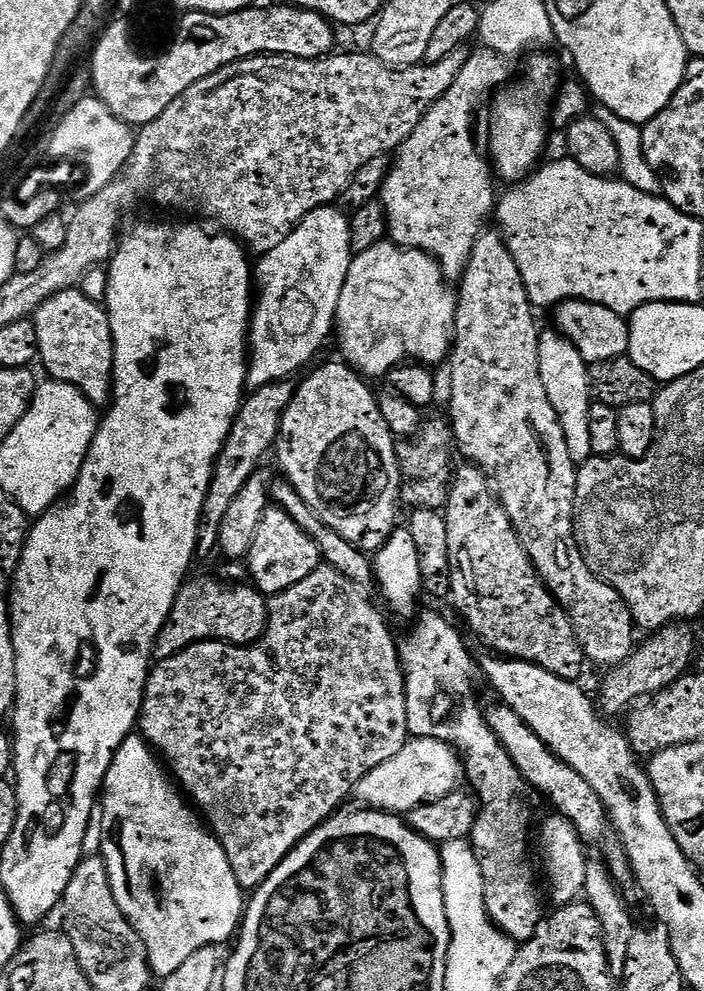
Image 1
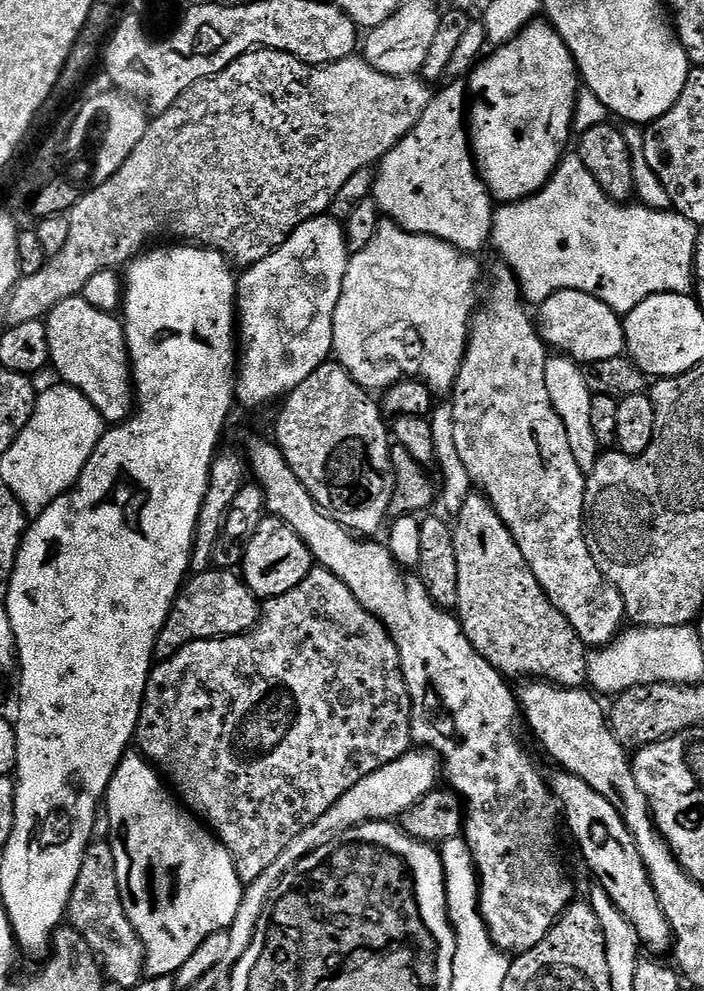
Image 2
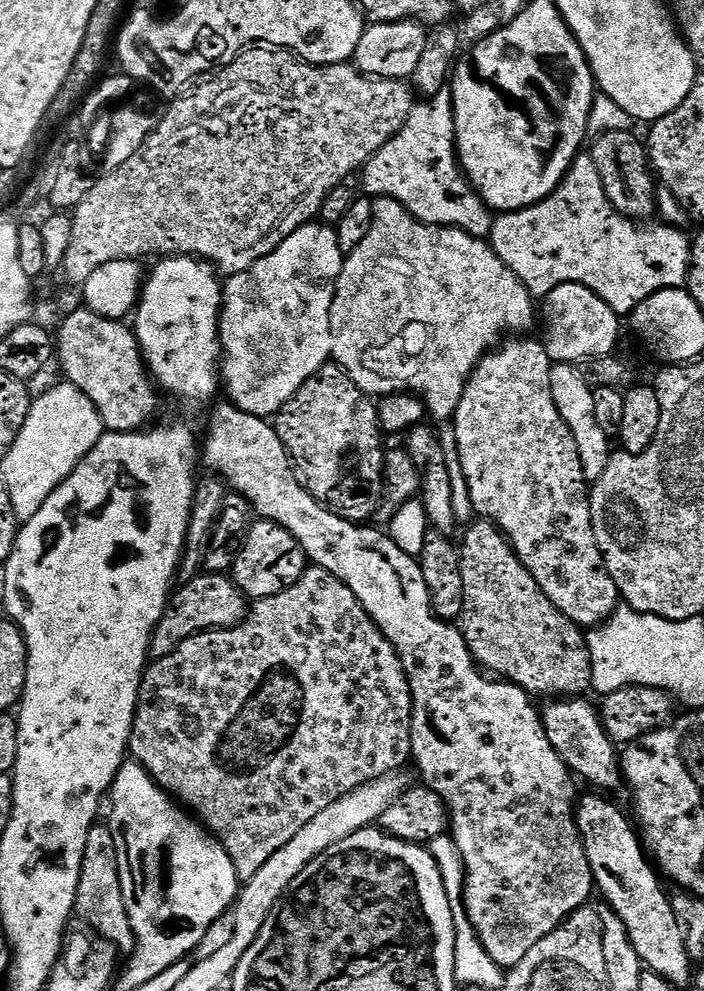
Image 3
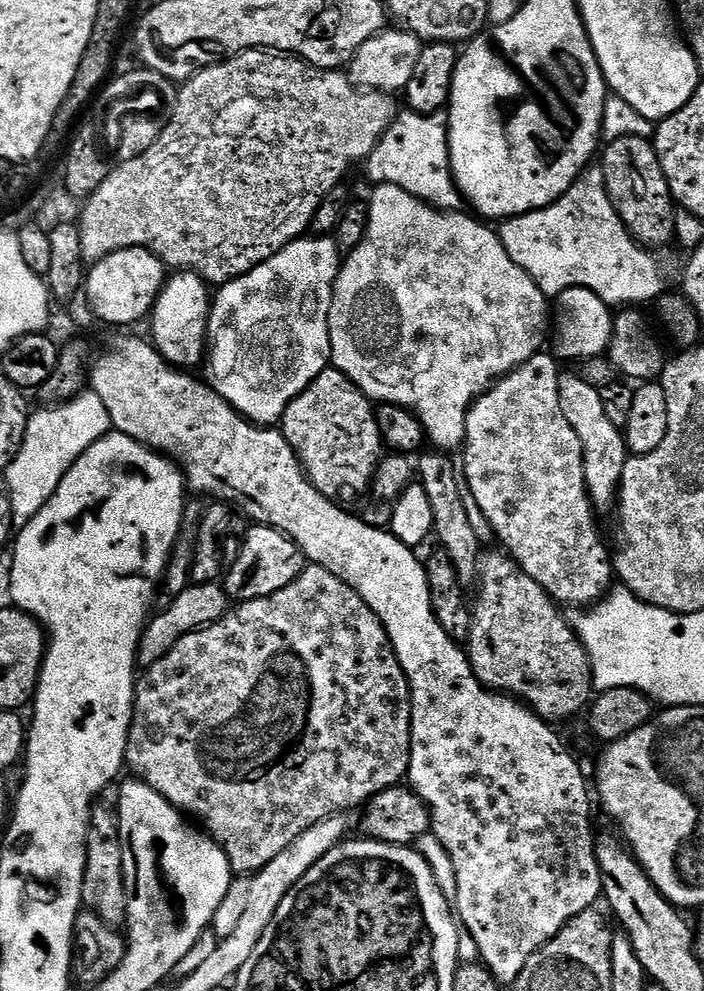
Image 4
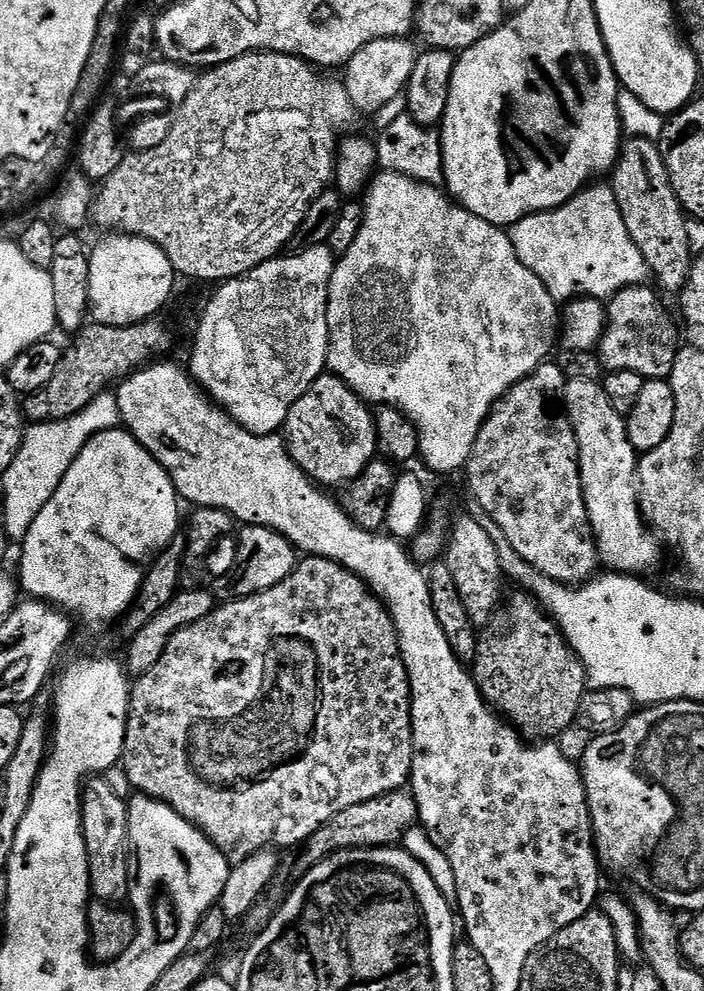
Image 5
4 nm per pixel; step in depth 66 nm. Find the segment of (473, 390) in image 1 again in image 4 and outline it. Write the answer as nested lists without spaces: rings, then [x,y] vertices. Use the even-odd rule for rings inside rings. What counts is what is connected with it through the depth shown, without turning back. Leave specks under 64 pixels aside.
[[[537,354],[530,357],[522,366],[518,366],[507,376],[501,376],[487,392],[481,394],[477,400],[472,401],[472,408],[468,411],[466,418],[466,434],[462,445],[462,457],[465,464],[466,479],[469,482],[470,491],[474,494],[474,499],[478,502],[478,507],[485,514],[492,527],[495,539],[500,539],[503,551],[515,560],[521,572],[525,572],[538,586],[542,586],[556,601],[557,605],[564,604],[584,604],[580,606],[591,606],[597,600],[604,599],[606,593],[614,584],[614,560],[608,556],[608,548],[600,541],[600,532],[596,529],[596,520],[592,517],[594,505],[588,498],[588,487],[584,477],[584,447],[574,434],[574,426],[566,422],[566,414],[562,414],[562,402],[560,401],[560,377],[562,375],[561,365],[556,356],[552,354]]]

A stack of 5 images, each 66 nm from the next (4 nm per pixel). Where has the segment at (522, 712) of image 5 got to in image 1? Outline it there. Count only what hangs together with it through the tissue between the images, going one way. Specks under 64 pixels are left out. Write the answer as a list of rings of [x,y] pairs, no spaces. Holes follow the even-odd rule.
[[[477,466],[464,467],[468,468],[455,469],[452,490],[448,493],[444,512],[446,532],[450,534],[450,554],[454,561],[450,600],[456,603],[469,630],[488,650],[510,660],[537,664],[552,674],[558,674],[558,678],[563,680],[579,681],[579,676],[584,672],[586,657],[571,618],[536,572],[488,473]]]

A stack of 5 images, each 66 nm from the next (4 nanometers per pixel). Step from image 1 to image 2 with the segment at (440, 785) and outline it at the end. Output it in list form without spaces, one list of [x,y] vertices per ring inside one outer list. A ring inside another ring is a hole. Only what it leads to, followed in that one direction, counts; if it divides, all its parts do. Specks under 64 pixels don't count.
[[[410,750],[405,756],[400,756],[394,762],[374,770],[374,774],[366,774],[366,778],[362,778],[362,782],[358,782],[358,786],[350,786],[350,790],[346,790],[346,794],[342,794],[342,798],[338,798],[338,802],[334,802],[334,806],[330,806],[330,810],[326,810],[326,814],[322,814],[322,818],[318,818],[318,822],[314,822],[309,828],[302,830],[302,834],[298,834],[298,838],[294,838],[294,842],[290,842],[290,846],[286,846],[286,850],[282,850],[282,854],[274,860],[273,865],[266,868],[261,877],[245,885],[242,902],[239,903],[234,922],[228,929],[230,934],[229,949],[223,958],[221,967],[230,970],[241,960],[242,954],[246,952],[250,942],[253,941],[253,934],[256,933],[257,924],[264,916],[272,893],[286,873],[295,869],[299,860],[306,858],[315,848],[321,848],[333,836],[356,828],[360,824],[368,824],[372,820],[395,821],[406,810],[410,810],[410,806],[414,806],[414,802],[418,802],[426,794],[430,794],[437,787],[436,779],[439,781],[441,776],[441,761],[431,751]]]

